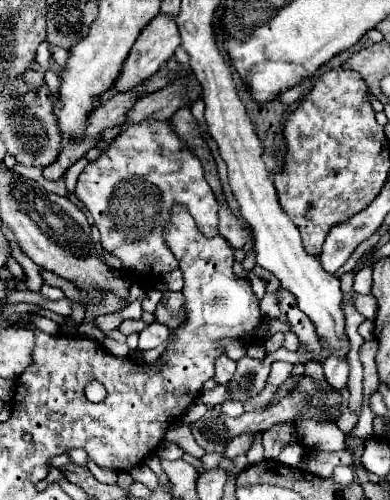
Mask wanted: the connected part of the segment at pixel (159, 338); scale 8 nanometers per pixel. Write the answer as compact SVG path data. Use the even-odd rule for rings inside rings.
M152 322L152 324L148 324L148 326L140 332L138 350L156 348L156 346L160 346L162 342L166 342L168 336L170 336L170 328L168 328L168 326L158 324L158 322Z

